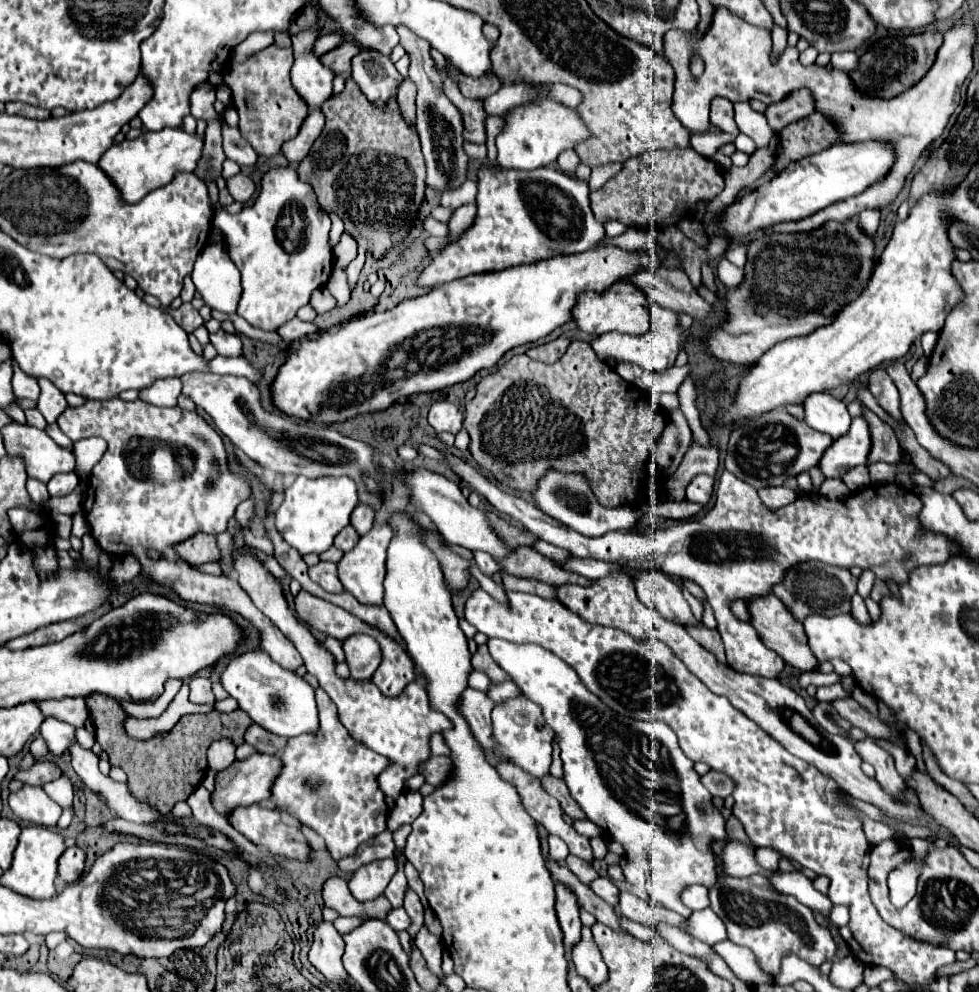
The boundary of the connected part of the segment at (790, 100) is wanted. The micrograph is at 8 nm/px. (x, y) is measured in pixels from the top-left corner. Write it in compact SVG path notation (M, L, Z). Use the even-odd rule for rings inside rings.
M799 89L785 97L779 103L773 103L765 109L765 117L769 121L769 127L779 133L783 127L787 127L791 121L799 121L813 113L813 99L807 89Z

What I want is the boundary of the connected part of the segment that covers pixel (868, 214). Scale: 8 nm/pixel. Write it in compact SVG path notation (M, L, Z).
M863 211L863 213L857 217L859 227L863 229L863 233L865 233L865 235L869 235L869 237L873 237L873 235L875 235L877 225L879 225L879 217L881 217L881 213L879 213L879 211Z

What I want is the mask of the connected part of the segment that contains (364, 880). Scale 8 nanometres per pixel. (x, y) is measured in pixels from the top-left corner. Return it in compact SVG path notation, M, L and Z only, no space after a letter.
M371 861L353 873L349 889L357 901L371 901L385 891L395 871L395 861Z

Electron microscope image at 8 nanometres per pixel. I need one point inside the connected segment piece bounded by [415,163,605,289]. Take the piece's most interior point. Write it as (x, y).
(522, 216)

